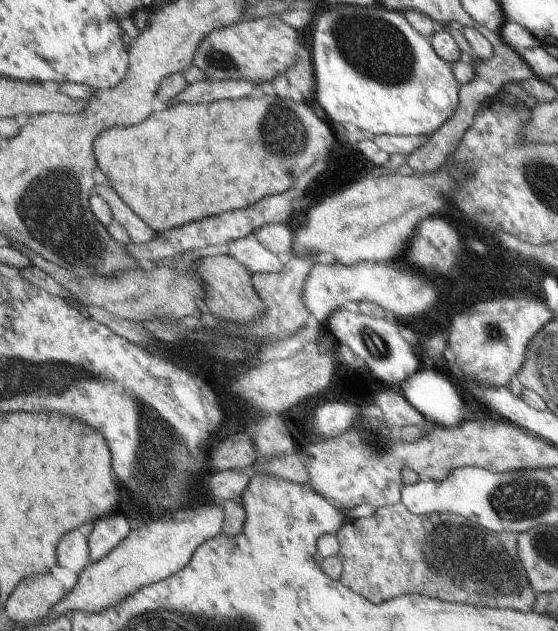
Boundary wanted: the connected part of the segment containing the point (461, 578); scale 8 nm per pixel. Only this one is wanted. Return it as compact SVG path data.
M399 501L375 508L374 514L369 517L347 518L337 537L340 543L337 556L342 561L342 584L370 602L381 603L403 593L433 597L433 593L439 593L439 589L443 589L443 593L447 593L447 601L467 603L469 606L504 610L509 608L523 613L535 613L540 605L540 591L534 588L526 566L519 557L516 534L487 531L479 524L469 523L452 513L435 512L418 516Z

